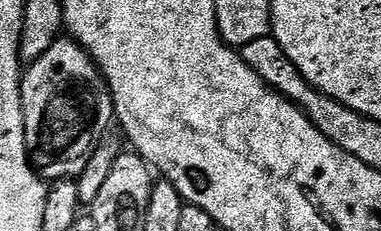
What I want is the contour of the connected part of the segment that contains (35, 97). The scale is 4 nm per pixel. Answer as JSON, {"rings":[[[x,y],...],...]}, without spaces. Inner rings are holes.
{"rings":[[[61,38],[38,58],[38,62],[27,65],[22,76],[22,106],[24,107],[24,133],[28,158],[40,179],[45,182],[70,180],[86,170],[86,162],[94,154],[101,140],[105,139],[108,123],[113,123],[114,109],[112,91],[88,51],[71,38]]]}

